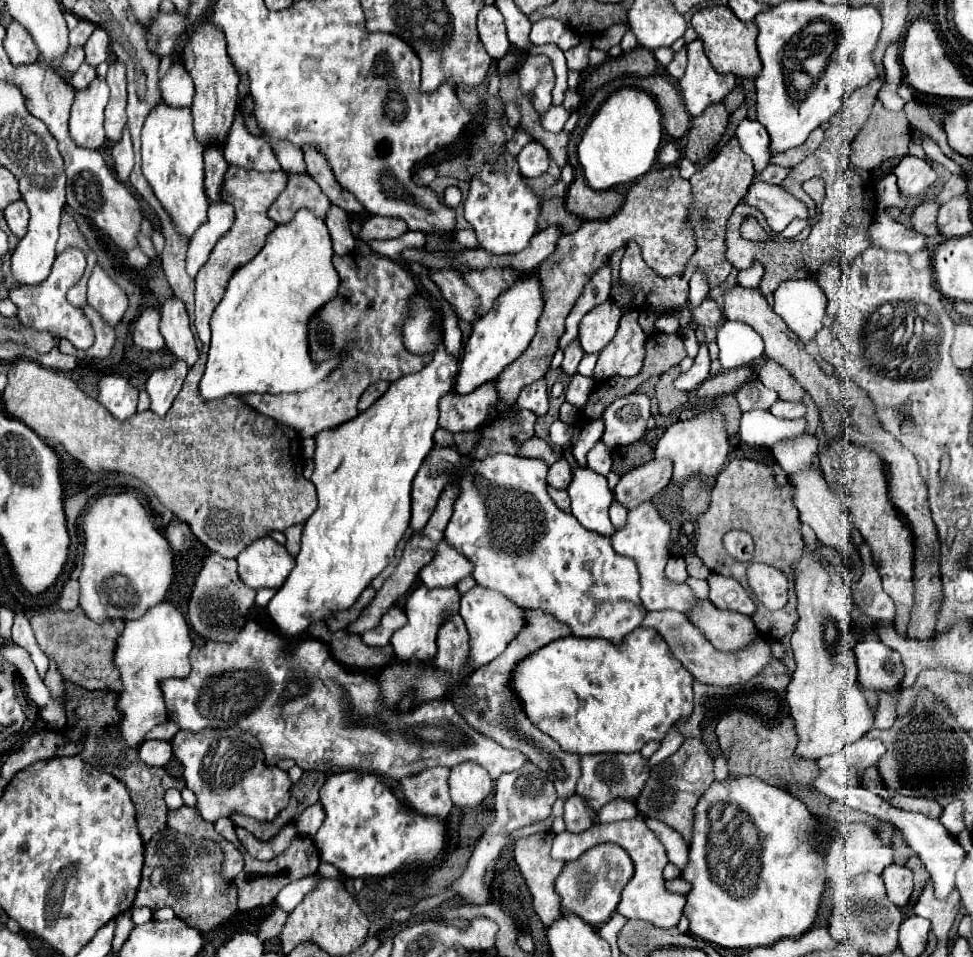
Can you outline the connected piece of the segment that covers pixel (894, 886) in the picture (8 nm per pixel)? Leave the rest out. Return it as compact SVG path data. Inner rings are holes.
M891 863L883 869L881 877L883 877L885 887L887 887L887 897L897 907L903 907L909 901L911 891L913 891L913 873L911 873L911 869L905 867L905 865Z

